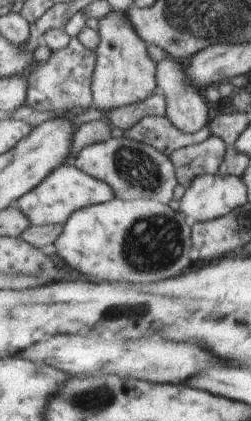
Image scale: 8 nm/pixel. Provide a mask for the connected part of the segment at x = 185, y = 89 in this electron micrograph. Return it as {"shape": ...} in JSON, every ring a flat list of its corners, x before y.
{"shape":[[171,56,156,63,156,84,157,91,166,98,166,115,169,120,184,133,196,133,209,125,209,114,207,113,206,99,202,91,193,88,184,78,183,67,173,62]]}

